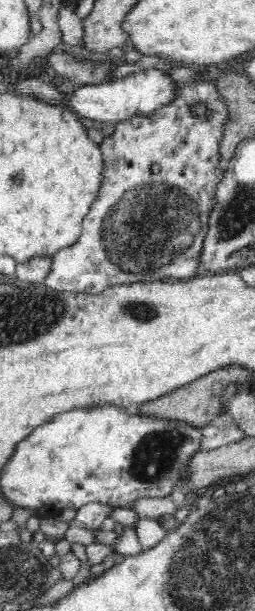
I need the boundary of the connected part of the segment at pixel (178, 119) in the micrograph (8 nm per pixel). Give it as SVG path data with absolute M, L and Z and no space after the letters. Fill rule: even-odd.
M207 77L207 79L200 79L200 81L174 82L176 89L173 90L173 98L167 104L158 106L150 114L134 114L132 117L124 118L115 123L116 129L114 129L114 133L105 137L99 146L100 152L102 152L103 163L101 182L95 198L91 201L89 210L83 217L81 234L72 245L62 246L62 249L59 249L52 255L52 267L43 282L44 284L57 291L69 291L69 293L72 293L72 291L75 291L75 293L82 293L82 291L85 291L85 293L100 293L100 291L104 291L110 285L124 285L142 281L152 282L162 279L195 278L203 273L202 251L204 251L204 237L208 233L208 229L210 229L210 213L214 209L214 205L218 203L218 200L216 200L216 189L218 189L220 181L224 179L226 165L220 159L221 146L224 131L226 131L226 123L230 121L230 106L226 102L226 98L220 97L216 83L208 80ZM204 99L212 103L212 105L208 105L208 108L212 110L212 115L208 119L198 119L190 113L189 105L198 100L204 101Z

